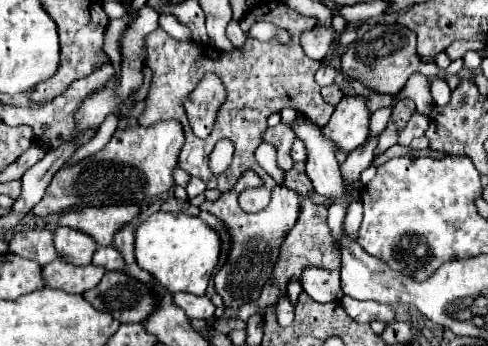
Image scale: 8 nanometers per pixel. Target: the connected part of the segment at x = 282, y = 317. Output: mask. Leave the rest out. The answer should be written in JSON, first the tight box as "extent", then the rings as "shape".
{"extent":[275,293,295,327],"shape":[[[287,293],[280,297],[275,313],[277,321],[281,327],[290,326],[293,323],[295,319],[295,309],[290,302]]]}

